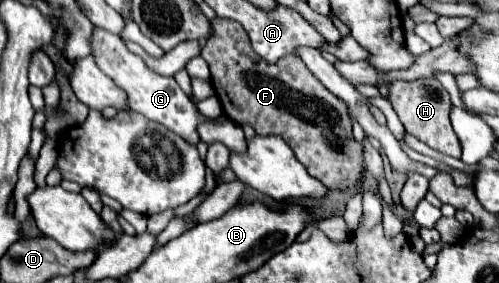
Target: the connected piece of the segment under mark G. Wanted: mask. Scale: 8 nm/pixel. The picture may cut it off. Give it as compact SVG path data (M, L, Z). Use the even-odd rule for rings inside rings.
M104 29L94 31L92 37L92 55L98 63L98 67L116 81L116 85L120 85L126 93L128 93L128 101L130 101L130 109L136 113L142 113L146 119L156 121L164 127L168 127L172 133L176 133L178 137L182 137L186 143L190 145L198 145L200 135L198 135L198 125L206 123L206 121L214 121L214 123L224 123L226 115L220 115L216 119L210 119L206 115L202 115L196 107L196 103L180 89L180 85L176 83L174 77L162 77L150 69L146 69L146 65L142 63L140 57L132 55L126 47L124 41L120 37L114 37L112 33L106 33Z

